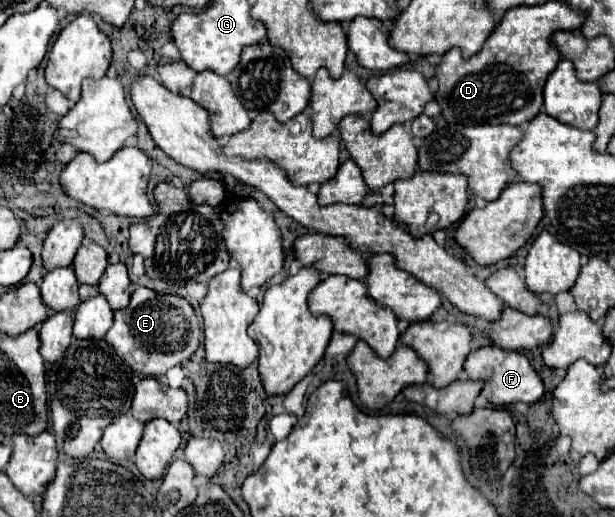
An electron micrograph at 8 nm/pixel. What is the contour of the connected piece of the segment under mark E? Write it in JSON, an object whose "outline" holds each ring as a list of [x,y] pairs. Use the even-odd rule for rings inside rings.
{"outline":[[[136,288],[126,308],[114,312],[114,326],[106,334],[106,342],[114,346],[116,354],[134,370],[146,376],[160,378],[172,366],[182,364],[184,352],[196,352],[200,344],[200,322],[188,300],[172,294],[158,294],[150,288]],[[176,348],[184,348],[176,350]]]}

